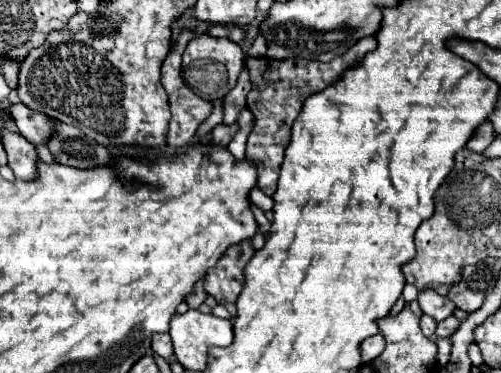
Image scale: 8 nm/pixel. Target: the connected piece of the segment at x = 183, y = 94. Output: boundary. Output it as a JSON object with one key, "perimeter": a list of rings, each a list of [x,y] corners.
{"perimeter":[[[185,30],[179,38],[179,42],[171,48],[165,64],[163,64],[163,72],[161,72],[161,84],[169,96],[169,106],[171,106],[171,120],[169,120],[169,134],[167,134],[167,144],[173,146],[173,148],[179,148],[179,146],[185,146],[193,140],[199,124],[211,114],[213,110],[213,104],[199,98],[183,80],[181,80],[181,54],[183,54],[183,48],[187,46],[189,40],[193,40],[195,34]]]}

